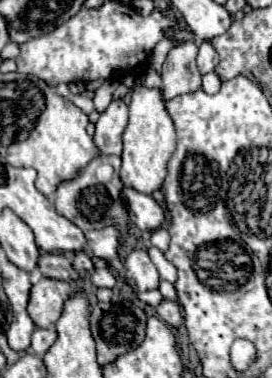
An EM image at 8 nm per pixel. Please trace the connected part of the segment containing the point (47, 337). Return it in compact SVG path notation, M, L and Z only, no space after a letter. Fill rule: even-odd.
M54 327L49 329L36 328L32 334L31 348L36 354L43 355L54 343L56 337L57 333Z

